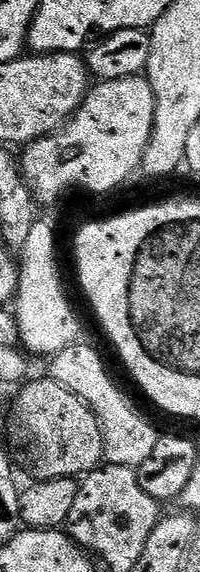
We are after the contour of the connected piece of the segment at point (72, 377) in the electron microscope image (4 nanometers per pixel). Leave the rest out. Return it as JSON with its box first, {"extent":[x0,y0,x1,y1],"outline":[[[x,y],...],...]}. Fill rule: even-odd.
{"extent":[47,342,161,469],"outline":[[[77,342],[67,344],[63,350],[51,357],[47,375],[56,380],[66,390],[78,394],[82,402],[86,402],[94,410],[100,423],[104,439],[104,460],[110,464],[118,464],[137,469],[150,454],[154,454],[154,446],[158,446],[161,433],[132,405],[132,400],[112,381],[104,360],[88,344]]]}

